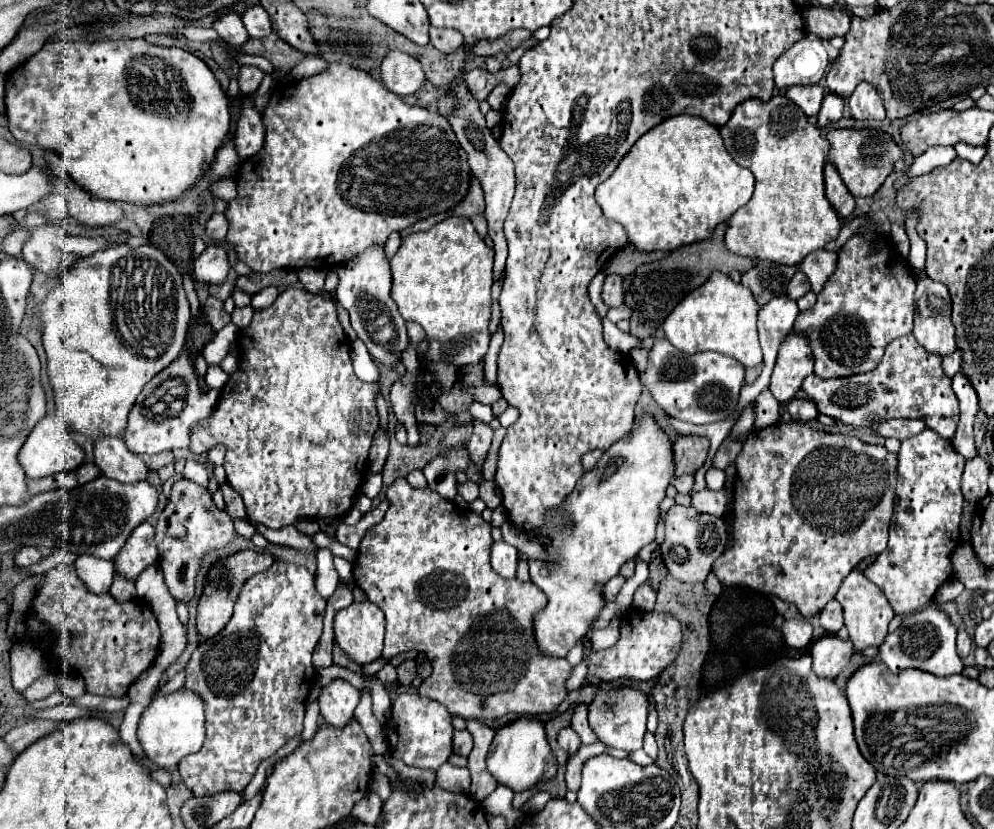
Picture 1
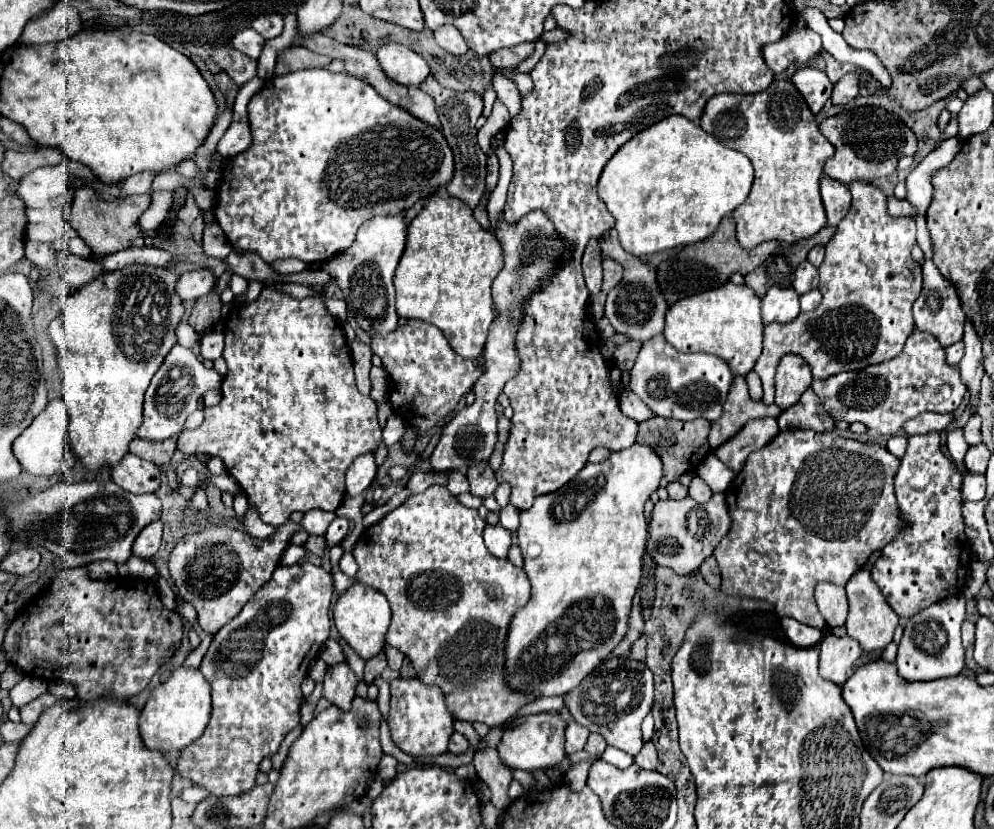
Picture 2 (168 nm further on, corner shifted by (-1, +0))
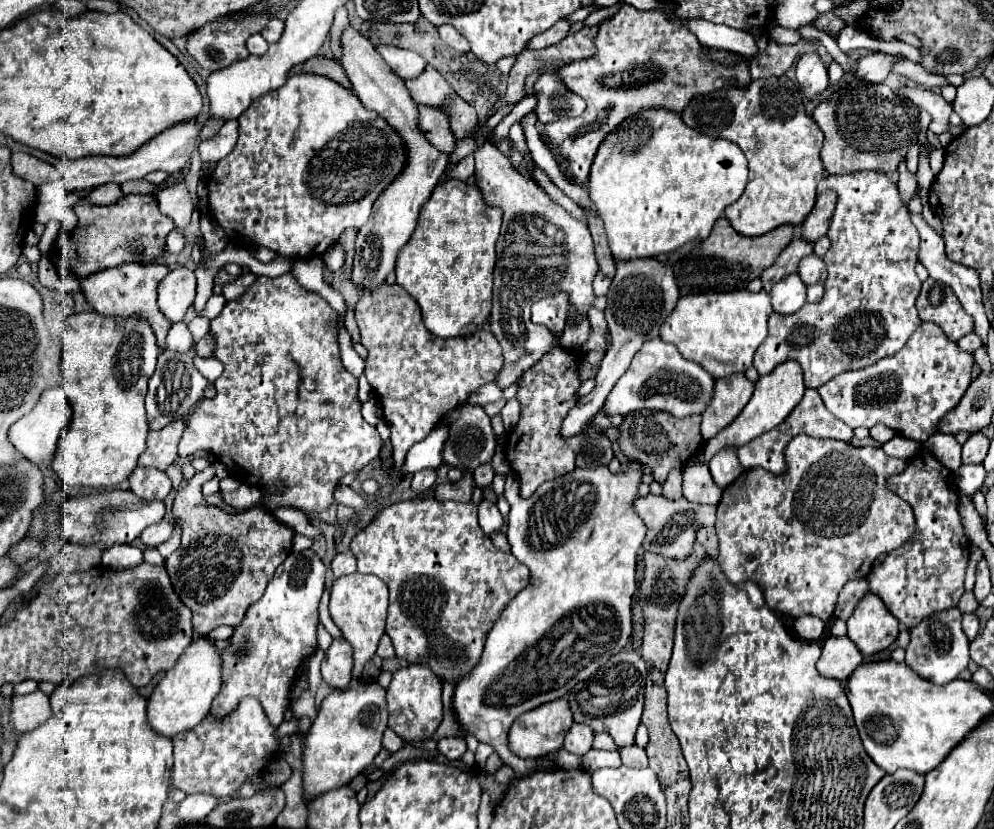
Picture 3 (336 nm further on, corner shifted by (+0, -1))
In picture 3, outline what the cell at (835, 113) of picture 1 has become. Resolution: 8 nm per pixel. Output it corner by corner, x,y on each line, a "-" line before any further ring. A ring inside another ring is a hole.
875,54
875,56
865,56
857,62
857,68
853,70
853,76
871,84
881,84
885,76
891,72
891,62
897,56
891,54

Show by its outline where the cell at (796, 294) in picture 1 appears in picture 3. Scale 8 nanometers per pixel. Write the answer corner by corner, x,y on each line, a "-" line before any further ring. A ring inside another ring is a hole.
815,254
805,256
799,262
799,278
811,286
811,284
823,284
825,282
825,264
821,258
817,258

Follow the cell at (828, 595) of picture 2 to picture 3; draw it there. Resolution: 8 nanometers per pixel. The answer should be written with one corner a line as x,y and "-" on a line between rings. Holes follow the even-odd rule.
865,578
861,580
851,580
847,582
841,592
839,592
839,598
837,598
837,604
835,604
835,618
839,620
847,620
855,608
855,604
863,598
863,594
869,590
869,584

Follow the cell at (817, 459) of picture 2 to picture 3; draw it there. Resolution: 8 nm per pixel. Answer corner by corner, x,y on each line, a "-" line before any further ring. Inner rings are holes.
801,434
787,444
785,464
787,464
787,470
779,476
769,472
769,470
763,470
763,468
749,468
735,480
735,484
731,484
729,488
723,490
723,498
721,498
719,508
717,508
717,524
715,524
715,530
719,536
719,566
731,584
741,584
745,580
755,582
763,590
765,602
773,612
791,616
793,620
809,614
809,616
821,618
823,622
829,622
829,618
833,616
833,606
837,602
837,594
839,594
841,586
845,586
845,582
849,582
849,580
865,578
869,574
875,558
895,550
897,546
907,542
911,538
911,534
915,534
915,514
913,514
911,506
907,502
903,502
895,492
891,492
887,486
887,480
891,476
899,474
901,470
905,470
907,462
901,458
891,458
891,456
883,454
881,448
873,448
873,446
855,448
849,442
829,440
829,438
821,440
821,438
809,438
807,434

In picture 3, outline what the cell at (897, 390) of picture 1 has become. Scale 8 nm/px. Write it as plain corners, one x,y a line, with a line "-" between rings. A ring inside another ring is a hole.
923,322
893,358
883,358
863,370
839,374
819,386
817,392
827,410
851,428
871,428
881,422
905,438
925,442
937,432
937,422
963,398
971,384
971,368
971,354
949,342
937,324

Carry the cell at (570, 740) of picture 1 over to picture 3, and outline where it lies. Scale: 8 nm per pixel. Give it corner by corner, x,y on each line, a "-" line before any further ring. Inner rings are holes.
573,724
571,730
565,734
565,750
577,756
585,756
591,750
591,742
593,742
593,730
589,730
589,726
585,724

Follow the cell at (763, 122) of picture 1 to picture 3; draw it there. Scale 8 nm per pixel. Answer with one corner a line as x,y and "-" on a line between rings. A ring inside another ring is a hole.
773,76
765,80
753,80
747,90
737,90
737,88
717,90
705,98
695,98
693,102
689,102
681,118
689,128
701,134
705,132
711,138
723,138
735,142
747,156
749,160
747,188
737,202
725,208
727,220
739,234
753,238
753,236
767,234
783,224
801,226
805,222
805,218
815,206
817,184
825,172
819,160
819,152
823,148
823,134
819,126
813,122
813,118
807,116
803,106
803,96
797,90
795,82
791,82
787,76
779,76
779,78

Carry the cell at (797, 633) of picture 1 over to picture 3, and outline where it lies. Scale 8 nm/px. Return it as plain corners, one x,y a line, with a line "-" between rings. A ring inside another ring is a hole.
805,616
805,618
795,620
793,630
795,630
795,634
797,634
801,640
817,642
817,640
821,638
823,630
825,630
825,622
821,622
819,618
813,618
813,616

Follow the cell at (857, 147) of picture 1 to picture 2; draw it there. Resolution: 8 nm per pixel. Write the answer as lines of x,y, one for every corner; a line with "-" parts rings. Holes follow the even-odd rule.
858,107
826,117
820,123
820,133
836,147
836,153
824,163
824,173
846,185
854,179
888,177
896,171
900,157
916,153
916,133
882,107

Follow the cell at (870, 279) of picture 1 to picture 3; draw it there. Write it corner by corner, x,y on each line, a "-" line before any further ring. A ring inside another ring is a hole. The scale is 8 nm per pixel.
869,170
851,172
845,176
829,176
825,184
827,188
837,188
839,194
837,210
827,232
831,248
823,256
823,262
827,264
827,280
823,284
825,294
817,304
805,304
801,310
797,310
797,314
771,314
769,336
753,358
753,366
759,376
771,374
775,366
785,360
797,360
801,368
805,368
807,388
819,388
841,372
867,368
881,358
897,354
921,324
915,308
915,298
921,292
921,280
915,274
919,234
899,198
897,184
883,172

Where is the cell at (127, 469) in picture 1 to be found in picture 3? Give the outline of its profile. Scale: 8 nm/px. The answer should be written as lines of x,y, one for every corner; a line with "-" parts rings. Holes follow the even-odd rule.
137,466
127,480
129,490
141,500
165,500
165,496
171,492
169,476
157,468

